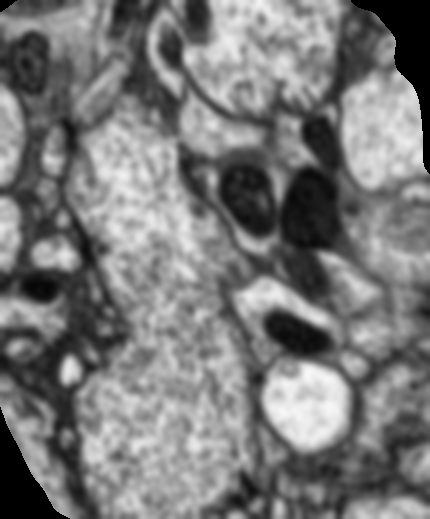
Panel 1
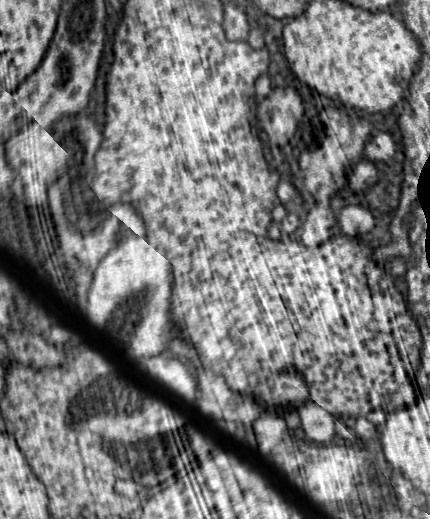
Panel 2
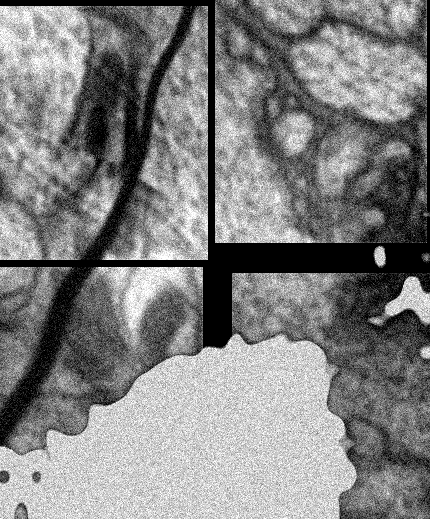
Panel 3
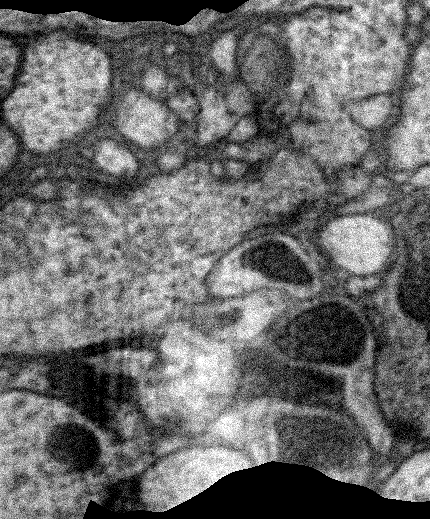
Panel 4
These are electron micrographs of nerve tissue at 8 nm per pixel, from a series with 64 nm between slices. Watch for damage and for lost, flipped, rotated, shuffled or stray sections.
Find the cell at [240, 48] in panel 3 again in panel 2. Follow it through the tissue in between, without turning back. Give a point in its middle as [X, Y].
[236, 26]

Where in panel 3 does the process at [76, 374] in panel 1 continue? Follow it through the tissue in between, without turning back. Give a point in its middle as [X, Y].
[374, 217]

